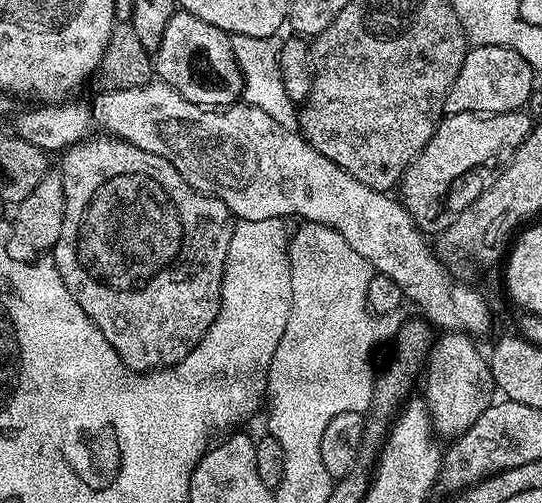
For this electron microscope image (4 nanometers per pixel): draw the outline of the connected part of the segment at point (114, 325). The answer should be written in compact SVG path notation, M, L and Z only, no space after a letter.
M106 133L92 134L90 137L80 141L80 143L75 143L73 146L68 147L62 152L61 158L67 163L67 167L65 167L67 171L63 175L69 175L69 177L63 177L64 191L79 193L81 195L81 209L85 209L83 211L83 221L89 221L89 243L87 245L81 245L81 259L77 259L77 263L55 263L55 268L61 273L61 281L65 281L65 289L69 289L69 293L73 293L77 305L81 305L81 309L85 309L85 313L95 322L97 329L101 329L105 333L105 341L109 341L109 345L113 345L113 349L119 354L121 361L129 369L133 369L134 371L158 371L161 367L172 367L174 363L180 363L199 344L201 337L205 337L209 325L213 325L213 321L219 312L219 306L221 305L221 281L223 280L223 270L225 269L227 250L229 249L229 241L231 240L231 228L233 226L231 210L220 199L215 199L211 195L206 195L197 189L193 189L189 185L189 181L185 181L185 177L181 177L181 173L177 173L177 169L173 169L173 165L169 165L169 161L165 161L145 149L137 149L137 145L127 143L124 139L117 139L114 135L108 135Z

